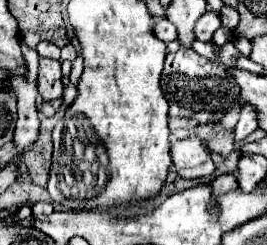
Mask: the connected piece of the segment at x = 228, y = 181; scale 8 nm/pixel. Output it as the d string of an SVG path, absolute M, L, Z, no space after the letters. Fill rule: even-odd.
M226 173L226 175L220 175L220 177L212 179L212 181L208 183L208 187L212 189L212 199L216 201L220 195L224 195L224 193L228 193L228 191L238 189L238 183L236 183L236 177L234 177L234 175Z

